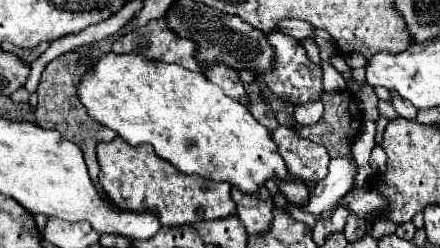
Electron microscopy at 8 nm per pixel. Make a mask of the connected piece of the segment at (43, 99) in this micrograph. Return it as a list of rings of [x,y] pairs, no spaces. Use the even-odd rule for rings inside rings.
[[[105,38],[101,42],[97,42],[95,46],[89,46],[85,48],[83,52],[65,52],[61,54],[59,58],[51,60],[45,70],[43,70],[43,76],[41,76],[41,82],[39,82],[39,88],[37,88],[37,96],[39,96],[39,104],[37,104],[37,110],[35,110],[35,118],[37,118],[37,124],[41,124],[43,128],[57,128],[61,132],[61,136],[73,144],[77,144],[85,156],[85,162],[87,162],[87,170],[89,170],[89,176],[97,188],[97,192],[101,194],[101,198],[107,198],[105,190],[101,190],[99,182],[97,182],[97,174],[99,174],[99,164],[97,164],[97,156],[95,156],[95,148],[99,142],[111,142],[117,134],[115,130],[99,124],[97,120],[93,120],[85,106],[81,104],[81,100],[77,98],[77,86],[81,82],[81,78],[93,70],[93,64],[111,50],[111,44],[113,44],[113,38]]]

